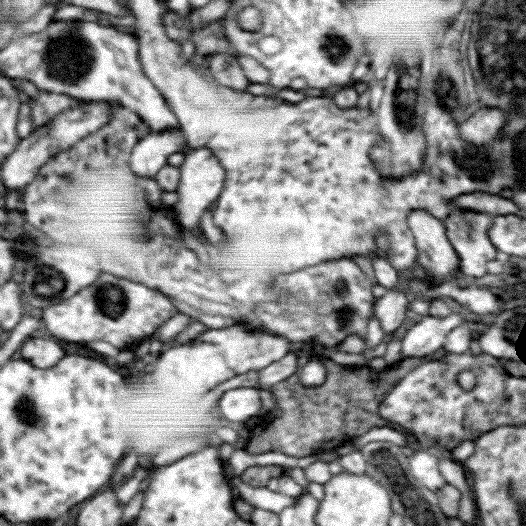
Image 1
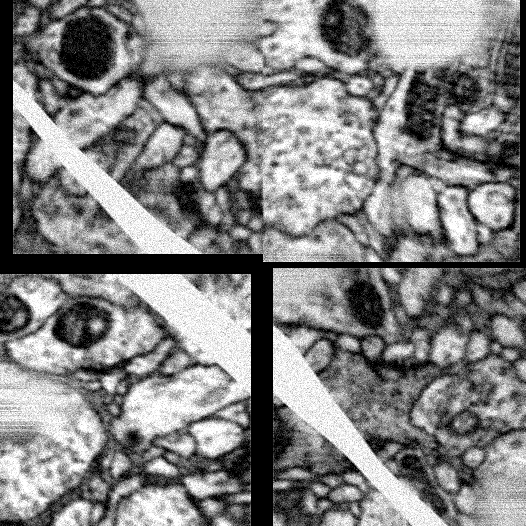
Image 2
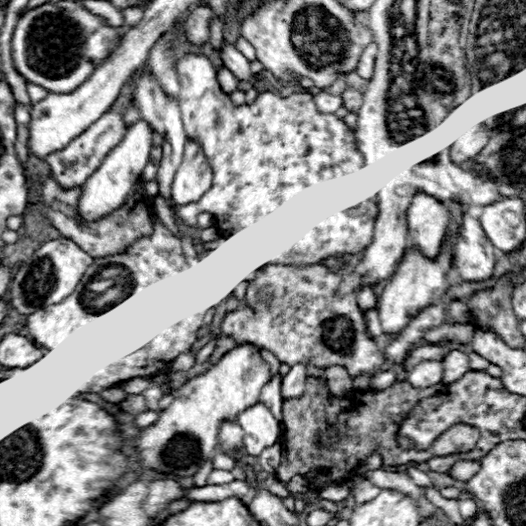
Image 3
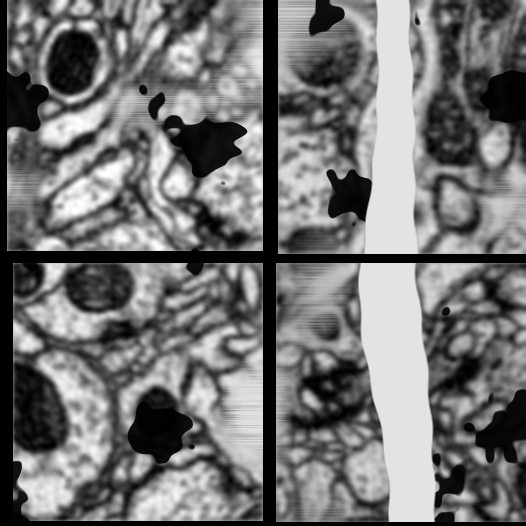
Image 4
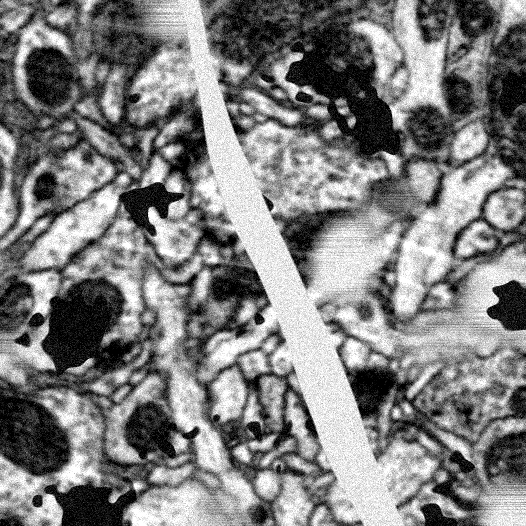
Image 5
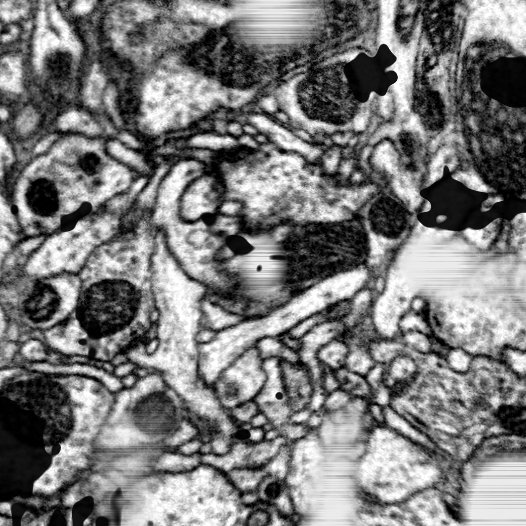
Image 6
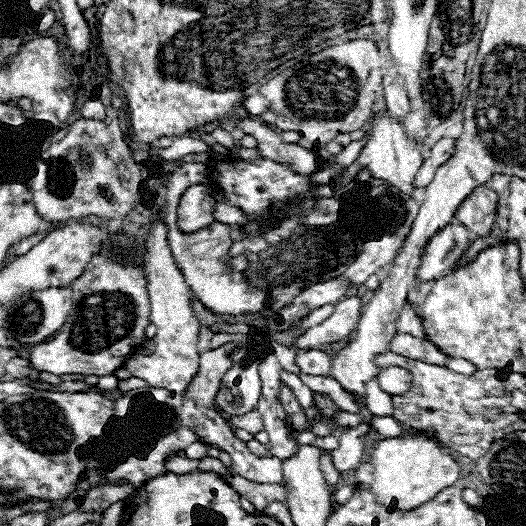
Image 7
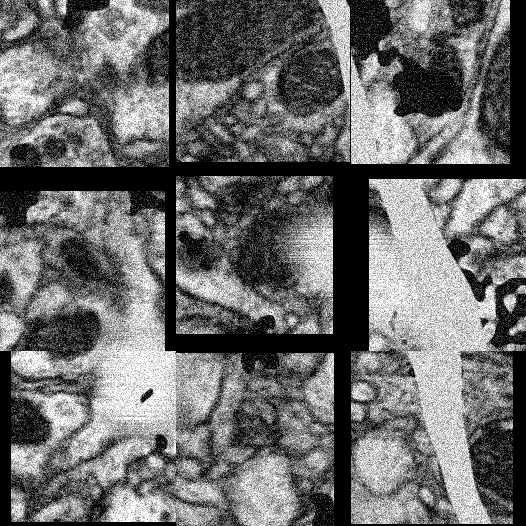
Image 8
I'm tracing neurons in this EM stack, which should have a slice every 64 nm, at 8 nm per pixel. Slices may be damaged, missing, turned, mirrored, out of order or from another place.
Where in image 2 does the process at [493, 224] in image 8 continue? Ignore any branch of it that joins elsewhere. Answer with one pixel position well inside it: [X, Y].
[491, 205]

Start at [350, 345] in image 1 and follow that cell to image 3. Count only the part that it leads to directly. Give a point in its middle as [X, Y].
[339, 384]

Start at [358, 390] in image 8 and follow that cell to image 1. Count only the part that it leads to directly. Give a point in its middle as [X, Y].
[427, 336]

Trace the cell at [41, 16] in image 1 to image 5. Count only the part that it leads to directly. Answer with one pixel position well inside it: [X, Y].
[66, 14]

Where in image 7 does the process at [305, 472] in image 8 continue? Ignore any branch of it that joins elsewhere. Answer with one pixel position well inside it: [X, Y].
[347, 456]

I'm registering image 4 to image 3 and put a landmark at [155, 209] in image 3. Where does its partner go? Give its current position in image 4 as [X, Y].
[142, 203]

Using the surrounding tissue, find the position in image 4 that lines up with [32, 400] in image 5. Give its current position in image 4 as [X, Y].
[37, 369]

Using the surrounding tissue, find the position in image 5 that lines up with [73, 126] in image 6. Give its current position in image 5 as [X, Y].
[69, 124]

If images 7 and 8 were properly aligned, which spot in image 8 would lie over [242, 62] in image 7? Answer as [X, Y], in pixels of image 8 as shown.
[242, 46]

